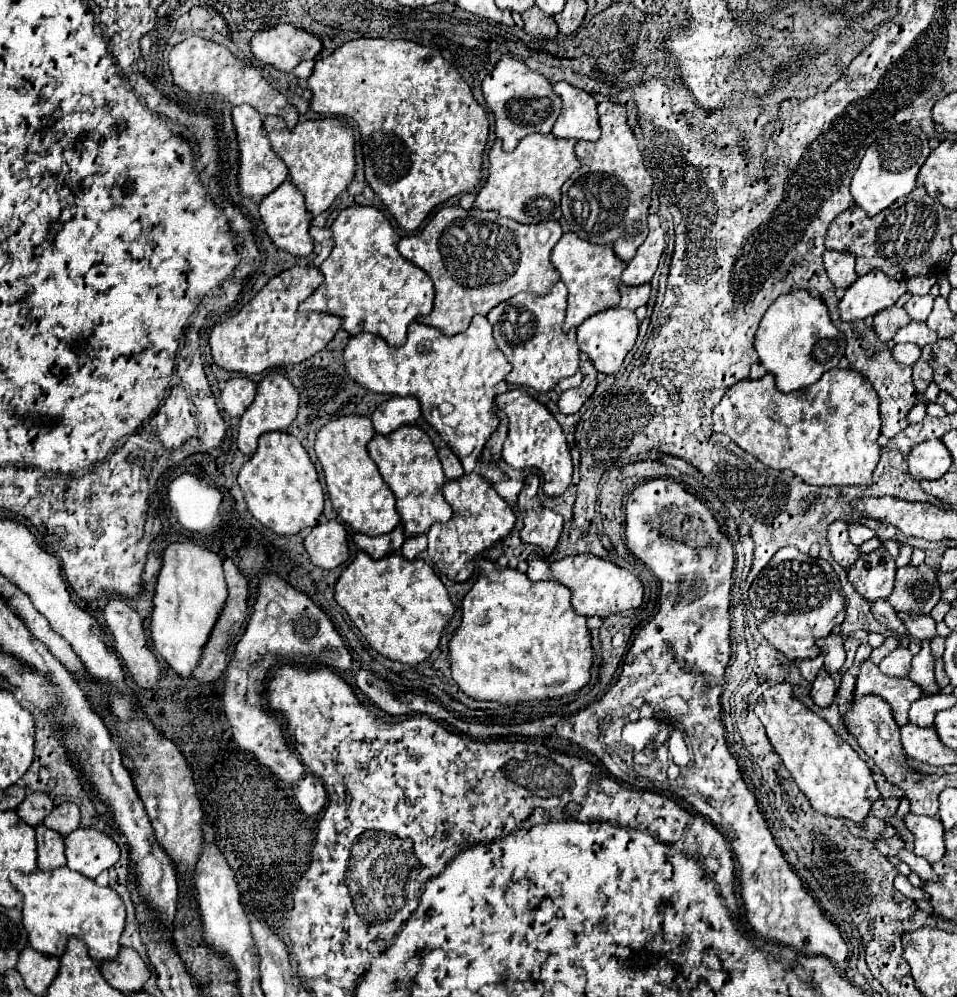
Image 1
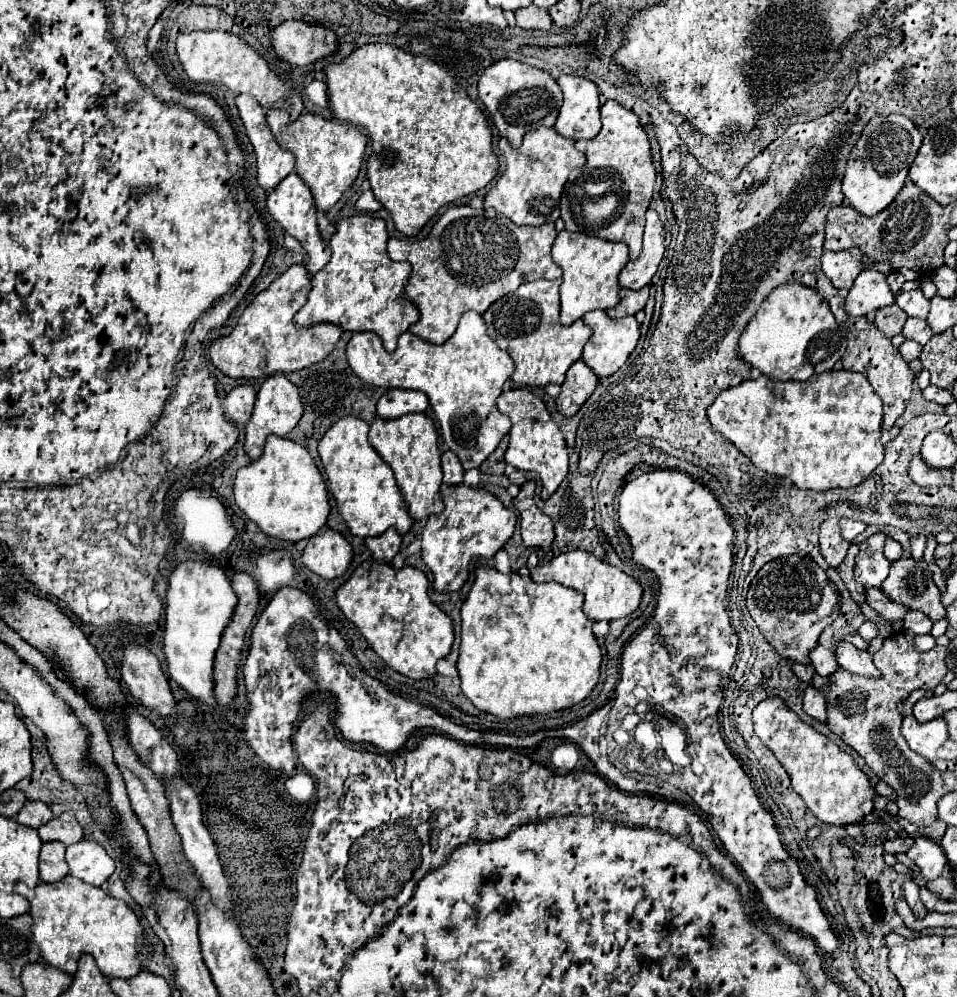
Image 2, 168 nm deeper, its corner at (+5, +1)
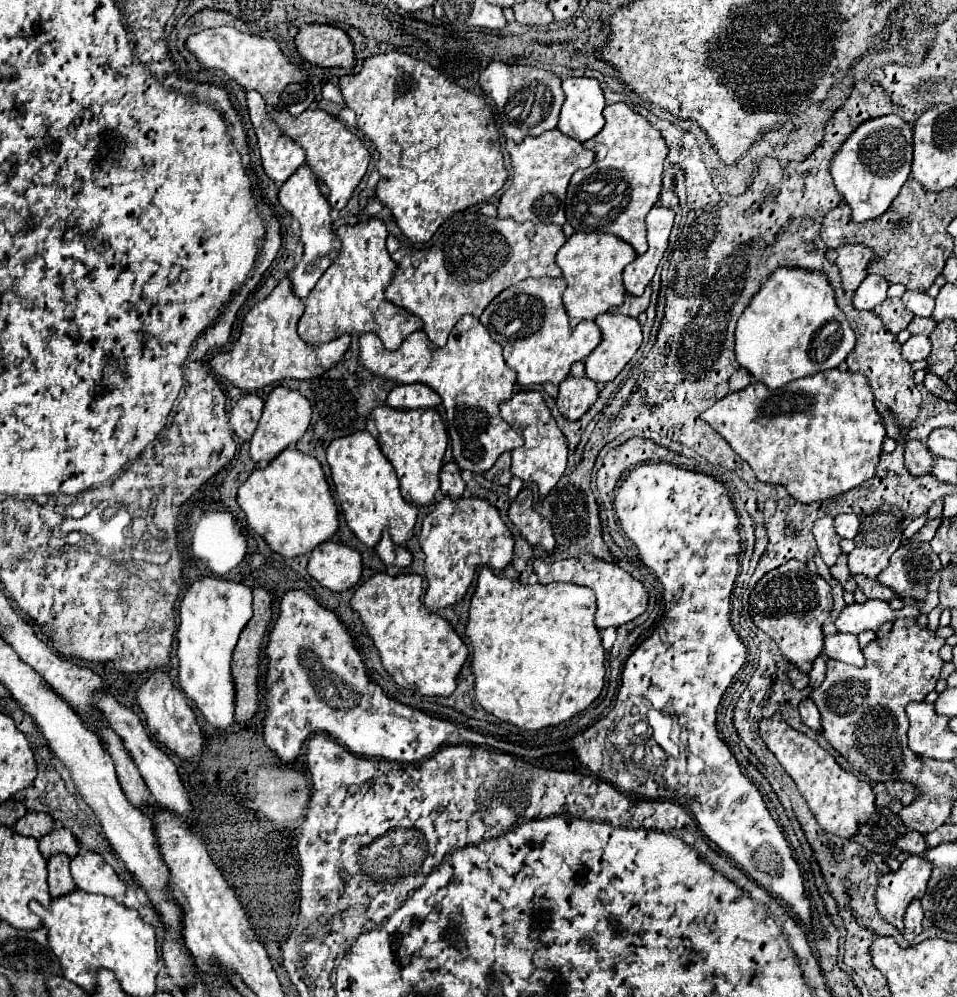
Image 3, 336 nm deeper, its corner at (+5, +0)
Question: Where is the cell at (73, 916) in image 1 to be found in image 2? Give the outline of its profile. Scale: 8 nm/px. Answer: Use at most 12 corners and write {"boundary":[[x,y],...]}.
{"boundary":[[72,874],[30,902],[42,958],[74,974],[86,952],[108,978],[142,970],[138,916]]}

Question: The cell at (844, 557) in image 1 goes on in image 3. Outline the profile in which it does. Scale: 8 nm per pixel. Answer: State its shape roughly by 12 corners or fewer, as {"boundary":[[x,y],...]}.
{"boundary":[[832,517],[814,523],[812,533],[822,561],[832,567],[840,551],[840,535]]}

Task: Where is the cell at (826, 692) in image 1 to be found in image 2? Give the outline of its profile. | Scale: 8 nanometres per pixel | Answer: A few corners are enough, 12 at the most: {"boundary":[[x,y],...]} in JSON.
{"boundary":[[806,688],[804,712],[826,722],[826,696]]}

